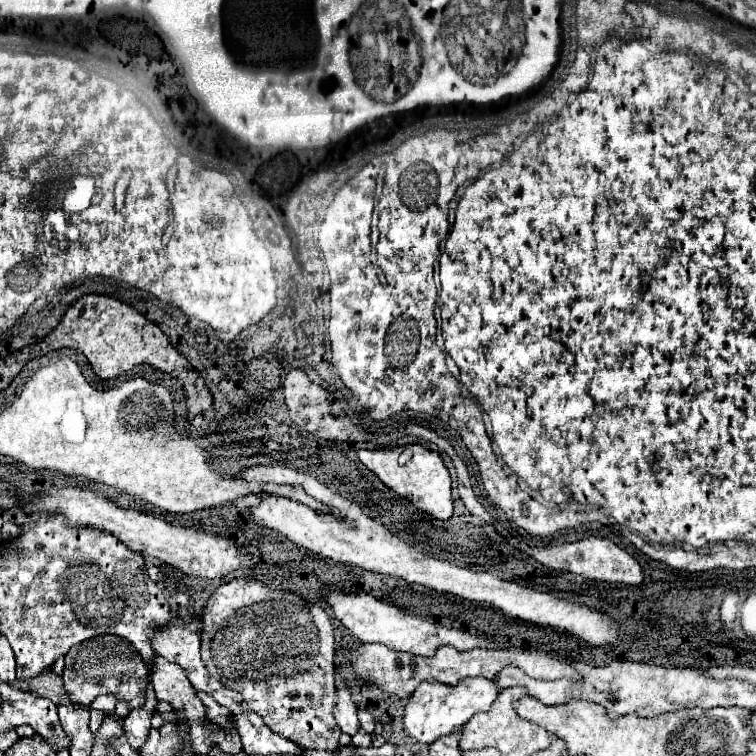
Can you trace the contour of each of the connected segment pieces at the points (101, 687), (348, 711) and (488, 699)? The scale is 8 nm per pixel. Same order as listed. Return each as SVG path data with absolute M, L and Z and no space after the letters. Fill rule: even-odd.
M100 634L96 638L84 640L66 654L64 666L64 686L74 704L88 706L100 694L114 694L118 700L126 700L130 708L144 704L144 690L148 686L148 668L140 658L138 650L126 638Z
M336 668L336 706L334 706L334 718L342 732L354 734L358 730L358 718L356 718L356 704L352 700L350 686L344 682L340 668Z
M464 678L456 686L444 686L442 682L422 682L404 708L406 732L422 744L432 744L440 736L464 726L476 712L490 710L498 694L500 688L488 678ZM418 702L422 702L424 706L418 706Z

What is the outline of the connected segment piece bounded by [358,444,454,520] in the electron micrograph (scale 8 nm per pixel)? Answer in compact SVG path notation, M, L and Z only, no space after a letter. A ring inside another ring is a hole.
M408 444L408 446L398 446L394 448L382 448L381 450L358 450L358 458L360 462L372 470L388 488L392 488L398 496L402 498L408 498L416 508L428 512L430 516L434 518L440 518L440 520L446 520L454 514L454 500L452 500L452 492L450 492L450 474L446 470L446 466L442 464L442 458L438 452L432 452L432 450L426 450L424 446L420 444ZM398 474L410 474L410 484L406 484L406 476L404 476L404 482L402 478L398 478Z

